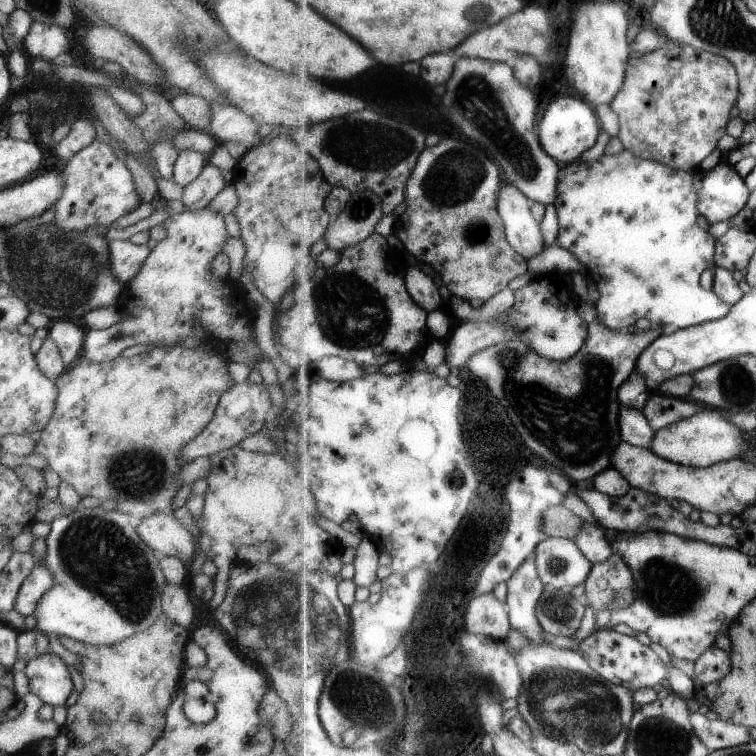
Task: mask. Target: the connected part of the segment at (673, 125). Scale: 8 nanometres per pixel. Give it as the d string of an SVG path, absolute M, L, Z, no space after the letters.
M669 38L662 48L631 57L626 82L611 108L619 116L619 136L627 150L695 173L728 134L740 89L739 68L729 58Z

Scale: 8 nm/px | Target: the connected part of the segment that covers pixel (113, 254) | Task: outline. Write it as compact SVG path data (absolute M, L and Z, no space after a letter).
M130 239L108 242L110 270L123 287L127 286L131 278L138 276L150 251L147 245L132 244Z

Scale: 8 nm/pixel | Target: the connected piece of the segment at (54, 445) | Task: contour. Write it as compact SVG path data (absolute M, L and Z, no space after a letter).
M180 346L154 347L150 352L142 352L132 357L123 358L118 356L114 360L104 362L94 362L81 358L76 365L65 369L55 380L58 387L56 410L54 410L46 428L41 430L40 440L36 442L33 453L44 456L46 462L48 462L47 468L54 470L61 480L66 480L68 484L72 484L81 497L95 496L102 501L114 500L118 504L117 509L120 512L127 513L135 526L140 523L140 520L156 512L168 513L170 506L172 506L172 500L179 490L179 488L176 488L176 484L178 484L176 478L182 472L182 465L180 464L182 448L194 436L198 436L205 426L208 426L208 423L213 419L220 397L234 384L232 376L228 373L228 364L229 362L223 354Z

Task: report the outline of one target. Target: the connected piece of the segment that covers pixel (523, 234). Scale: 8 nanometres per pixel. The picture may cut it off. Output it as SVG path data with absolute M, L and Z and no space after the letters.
M509 183L500 190L499 211L505 218L508 240L527 259L534 258L547 247L541 222L532 212L534 201L518 186Z

